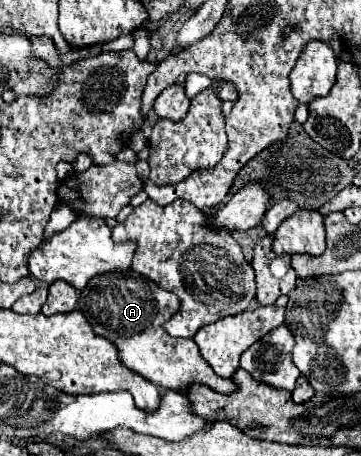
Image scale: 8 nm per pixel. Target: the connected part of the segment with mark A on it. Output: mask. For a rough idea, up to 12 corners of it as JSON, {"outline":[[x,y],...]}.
{"outline":[[132,269],[92,277],[78,307],[158,389],[230,393],[164,323],[178,297]]}

